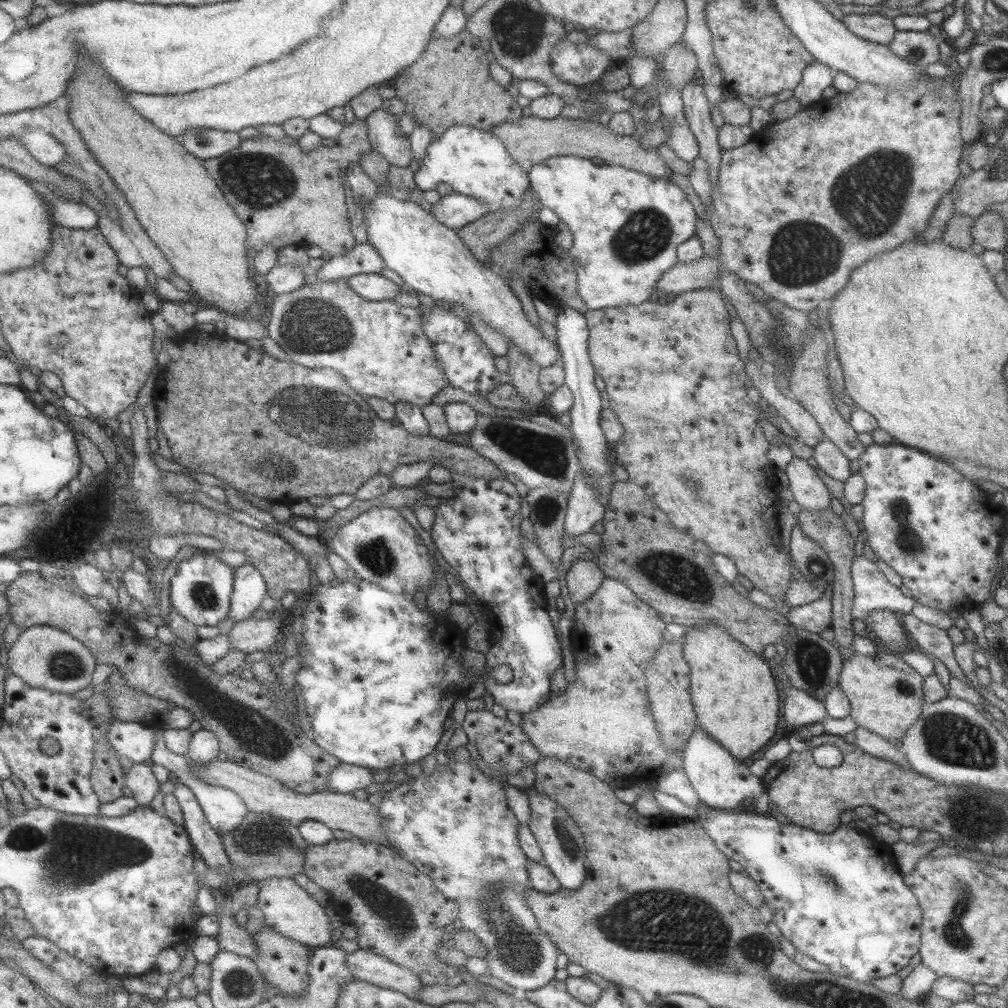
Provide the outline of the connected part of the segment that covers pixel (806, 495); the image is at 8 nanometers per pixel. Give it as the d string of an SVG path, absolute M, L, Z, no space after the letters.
M793 456L785 466L784 473L789 480L788 489L801 509L825 510L830 506L831 495L815 472L811 461Z

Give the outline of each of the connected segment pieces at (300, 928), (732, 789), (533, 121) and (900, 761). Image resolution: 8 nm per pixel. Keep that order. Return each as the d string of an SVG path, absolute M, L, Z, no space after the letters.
M291 877L257 880L259 890L255 906L263 913L264 924L275 932L308 947L330 946L331 928L323 907L301 889Z
M697 725L689 736L681 754L682 769L688 776L699 800L711 808L735 808L745 798L756 800L764 792L764 784L759 777L749 773L737 759L732 758L715 740Z
M530 115L521 117L517 122L497 124L489 131L505 145L505 151L512 155L513 160L524 171L528 171L534 164L554 156L578 156L590 159L595 156L603 160L605 165L625 167L635 172L662 178L665 180L672 172L665 165L663 158L659 157L657 148L643 149L638 139L632 135L619 136L613 133L607 127L603 127L598 122L569 119L563 116L557 116L549 120L543 120Z
M862 727L855 728L854 746L863 753L869 754L880 760L893 762L902 768L909 768L910 765L903 758L902 754L895 748L895 745L885 738L876 736L873 732Z

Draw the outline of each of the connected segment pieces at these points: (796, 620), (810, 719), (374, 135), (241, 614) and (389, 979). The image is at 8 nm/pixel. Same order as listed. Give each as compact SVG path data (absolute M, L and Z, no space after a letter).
M827 590L813 602L791 607L787 614L787 620L795 626L795 629L803 629L819 634L825 628L831 628L831 599L832 593Z
M785 688L783 717L787 729L795 730L814 723L821 723L827 716L823 702L807 692L794 688Z
M379 108L370 112L363 121L367 125L367 139L372 150L379 152L389 164L405 168L413 154L409 134L401 134L399 130L400 116Z
M251 563L233 568L233 590L229 596L229 613L226 615L228 620L235 623L248 619L265 596L265 581Z
M357 949L348 954L346 966L356 980L402 992L412 999L424 986L413 971L385 960L370 950Z

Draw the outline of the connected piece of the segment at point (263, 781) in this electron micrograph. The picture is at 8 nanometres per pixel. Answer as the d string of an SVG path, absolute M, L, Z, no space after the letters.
M216 759L206 763L203 767L189 765L188 772L193 773L197 779L207 784L232 790L241 798L249 812L271 814L291 822L294 826L298 826L304 821L316 821L327 826L332 832L335 830L346 831L353 837L380 845L387 841L380 830L380 821L376 814L377 806L370 804L365 799L357 800L349 793L330 793L325 790L311 794L299 794L299 792L282 786L272 777L253 772L253 770L249 772L248 768L238 766L229 760L222 762Z

